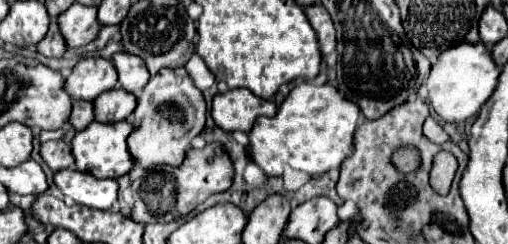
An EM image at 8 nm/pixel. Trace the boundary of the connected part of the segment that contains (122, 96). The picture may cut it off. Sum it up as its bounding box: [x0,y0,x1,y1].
[93,88,137,122]

